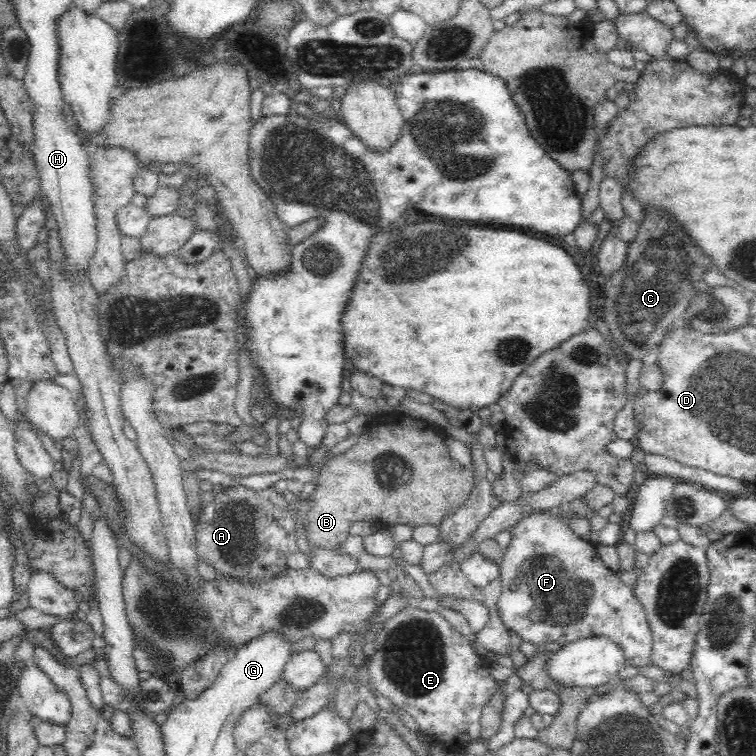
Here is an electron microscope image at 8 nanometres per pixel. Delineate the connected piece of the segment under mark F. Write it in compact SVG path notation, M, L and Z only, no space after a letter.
M530 510L528 513L508 530L511 540L503 549L499 569L502 588L498 599L499 616L503 624L522 640L534 645L545 645L547 642L565 645L580 638L606 637L624 650L627 665L648 666L653 649L651 628L643 606L622 581L620 574L610 570L598 556L595 545L574 534L554 511Z

